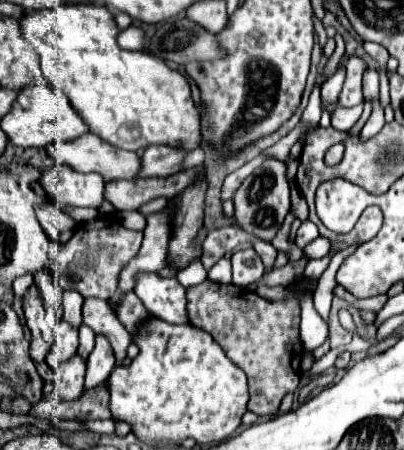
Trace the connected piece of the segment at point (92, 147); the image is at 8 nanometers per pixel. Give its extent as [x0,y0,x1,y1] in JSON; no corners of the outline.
[46,133,140,181]

